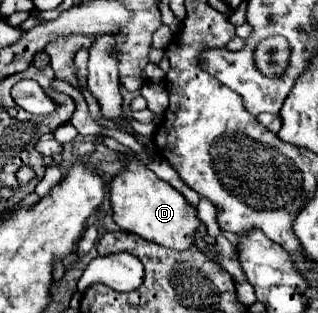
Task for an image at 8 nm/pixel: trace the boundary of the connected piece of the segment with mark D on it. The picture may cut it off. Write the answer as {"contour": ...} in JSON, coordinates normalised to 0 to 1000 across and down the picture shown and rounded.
{"contour":[[[399,498],[399,530],[387,530],[387,543],[343,581],[343,645],[362,716],[399,741],[437,748],[456,767],[487,767],[487,780],[513,780],[544,799],[588,799],[613,780],[607,741],[626,722],[619,671],[594,658],[538,588],[500,575],[425,498]]]}

